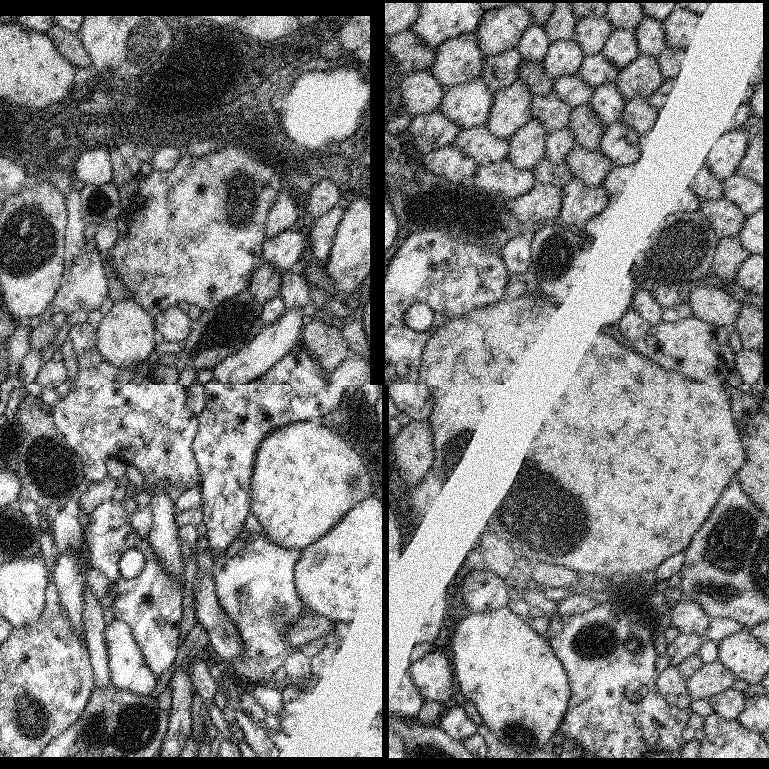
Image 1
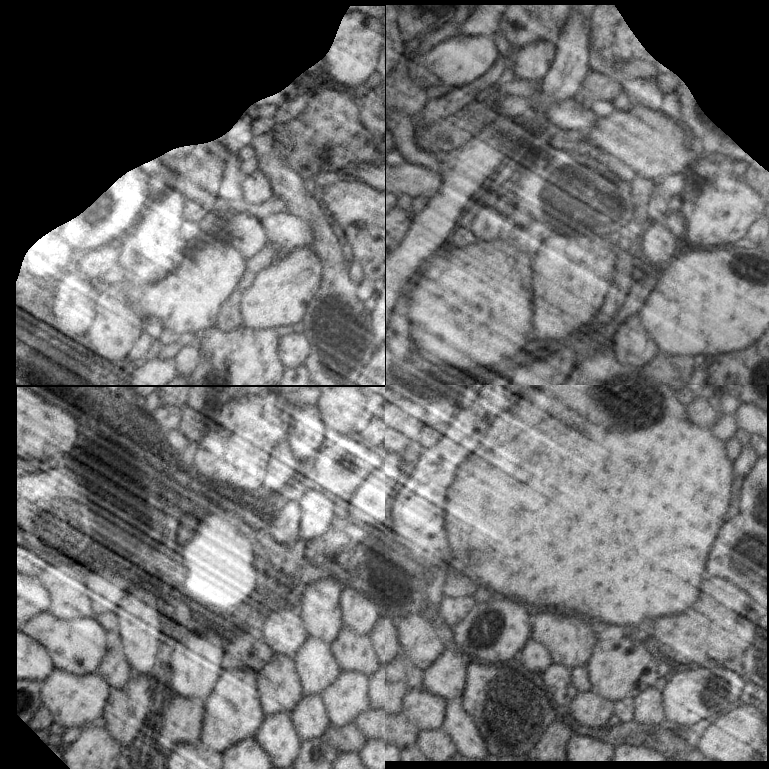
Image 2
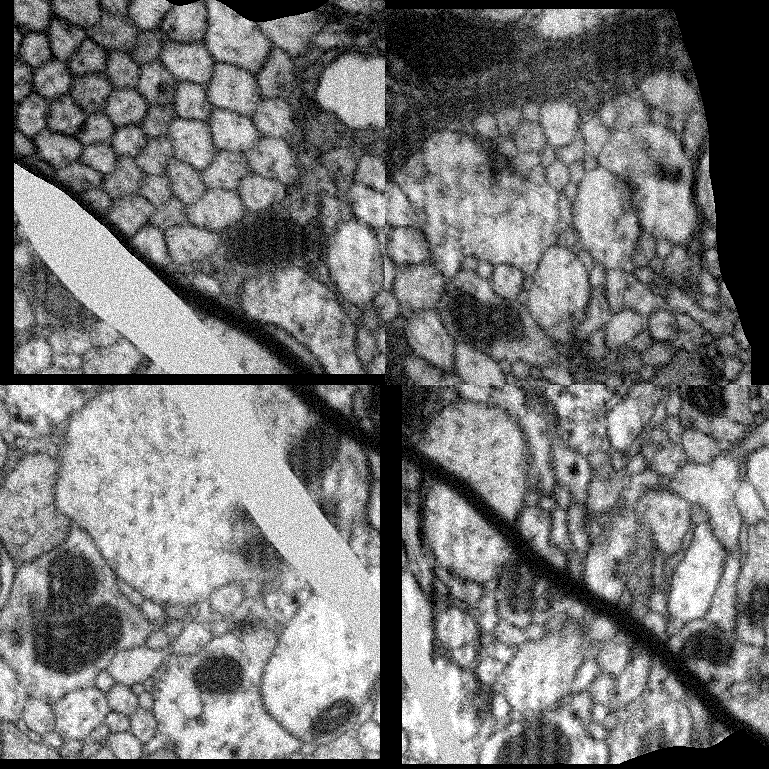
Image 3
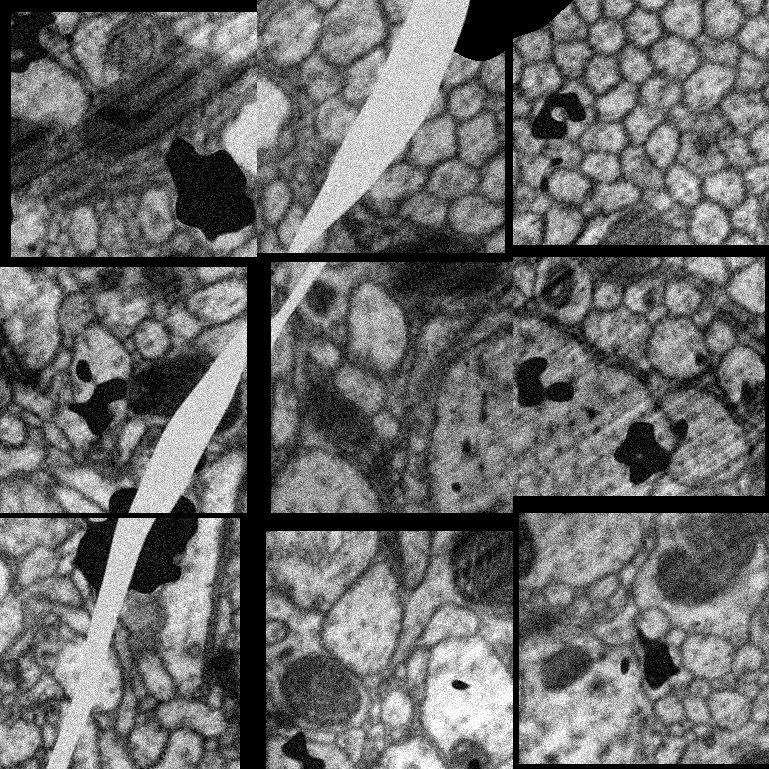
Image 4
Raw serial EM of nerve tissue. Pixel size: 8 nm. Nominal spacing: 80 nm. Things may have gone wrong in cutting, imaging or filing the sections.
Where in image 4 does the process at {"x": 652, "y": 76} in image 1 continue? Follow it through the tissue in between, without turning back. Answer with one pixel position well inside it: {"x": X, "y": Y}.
{"x": 614, "y": 106}

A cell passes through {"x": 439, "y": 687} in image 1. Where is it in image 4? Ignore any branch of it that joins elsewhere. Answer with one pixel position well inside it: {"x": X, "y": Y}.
{"x": 397, "y": 708}

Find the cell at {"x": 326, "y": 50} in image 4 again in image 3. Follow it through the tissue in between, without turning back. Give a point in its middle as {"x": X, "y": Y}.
{"x": 232, "y": 36}

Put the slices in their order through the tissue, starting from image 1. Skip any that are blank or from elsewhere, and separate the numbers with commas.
1, 3, 2, 4

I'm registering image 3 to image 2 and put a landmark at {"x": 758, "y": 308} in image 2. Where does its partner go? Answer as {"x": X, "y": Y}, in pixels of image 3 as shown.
{"x": 298, "y": 704}

